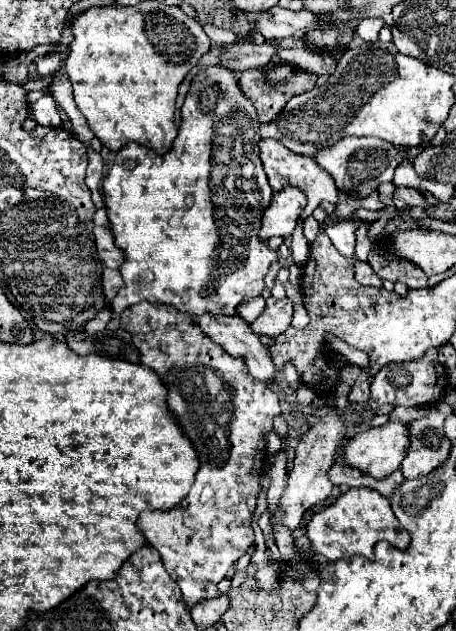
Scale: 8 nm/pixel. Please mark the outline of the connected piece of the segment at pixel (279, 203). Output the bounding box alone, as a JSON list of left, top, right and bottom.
[260,186,307,238]

